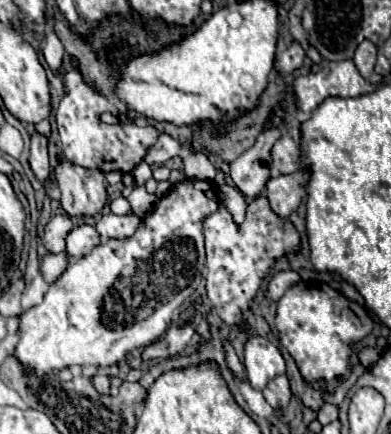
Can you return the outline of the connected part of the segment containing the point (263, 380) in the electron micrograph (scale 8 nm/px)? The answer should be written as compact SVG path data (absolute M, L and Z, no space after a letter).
M259 334L249 336L243 354L247 380L255 390L263 390L275 376L285 374L285 360L281 352Z

